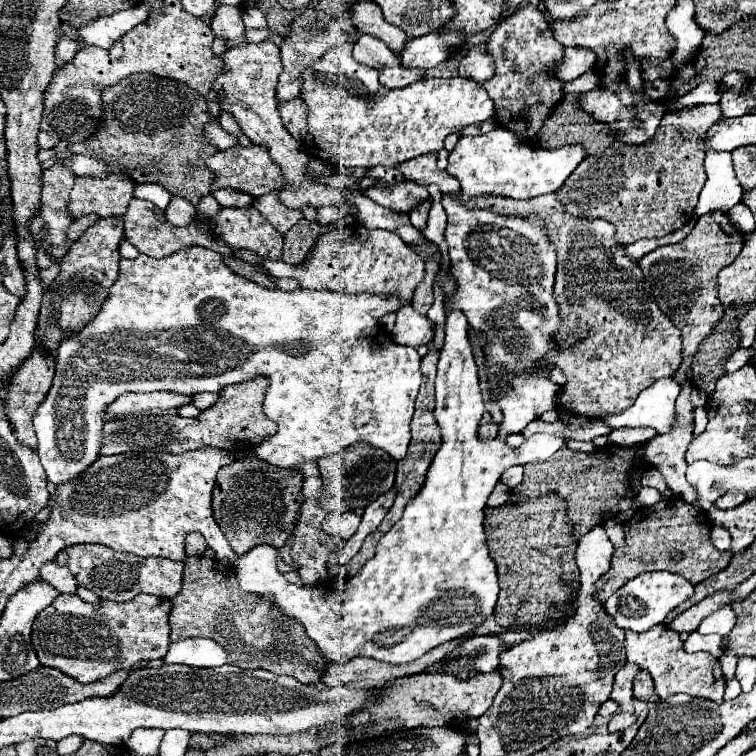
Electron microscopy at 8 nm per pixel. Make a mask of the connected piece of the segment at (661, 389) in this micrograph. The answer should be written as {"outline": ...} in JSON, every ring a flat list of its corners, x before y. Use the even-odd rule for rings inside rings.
{"outline":[[661,378,653,386,645,388,631,408,603,420,613,430,623,426,649,426,655,428,657,434,667,434,667,430,675,426,675,398,679,390,681,386,673,378]]}

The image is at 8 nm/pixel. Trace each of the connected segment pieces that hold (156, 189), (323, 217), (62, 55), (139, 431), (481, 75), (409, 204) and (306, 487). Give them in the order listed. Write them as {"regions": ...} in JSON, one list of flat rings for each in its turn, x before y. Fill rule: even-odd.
{"regions":[[[137,184,135,186,135,198,149,200,159,209,165,210,167,202,171,200,171,194,167,194,167,188,159,186,159,184],[163,198,167,198,167,200,163,200],[161,202,165,202,165,204,161,204]],[[337,206,319,208,319,210,317,210,317,216,319,216,319,222,321,222,321,224,337,224,337,222,343,218,343,214,339,212]],[[59,38,59,44,57,44,57,48,55,48,55,62,57,62,57,66,63,66,65,62,69,62,73,56,75,56,75,52,79,50,79,42,75,42,75,40,69,40,69,38]],[[251,378,241,384,225,386,219,392,219,400,203,410,195,418,181,418,171,414,151,414,151,416,127,416,121,420,111,420,103,424,103,448,101,454,123,454,129,448,145,448,157,452,183,454,187,450,197,450,201,446,219,446,233,454,251,452,265,438,277,434,275,422,271,422,263,412,263,394,267,392,267,378]],[[485,42,481,46,475,46,467,52,467,56,459,64,459,74,473,78,475,82,485,82,485,78,493,76,493,58,485,54]],[[407,180,391,186,391,188,371,186,365,190,365,194,373,202,387,206,389,210,399,210,401,214,409,214,411,210,415,210,415,206,419,206,419,202,423,202,423,198,429,198,429,192,425,186,419,186,419,184,407,182]],[[319,476,305,478,305,482,303,482,303,496,305,498,317,498,319,490,321,490,321,478]]]}

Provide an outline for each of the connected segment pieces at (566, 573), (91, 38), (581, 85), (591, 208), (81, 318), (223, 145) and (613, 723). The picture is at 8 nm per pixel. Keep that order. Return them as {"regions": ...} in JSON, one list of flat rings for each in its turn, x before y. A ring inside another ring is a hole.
{"regions":[[[512,494,507,504,497,508,485,508,485,534,487,548,497,564,499,574,499,600,495,604,495,620,499,626,527,626,543,624,557,626,561,616,553,616,553,606,565,602,579,590,579,570,575,564,575,546,577,540,571,534,571,524,565,512,565,500,557,494,545,494,537,498,527,498]],[[139,4,129,10,121,10,113,16,105,16,95,22,89,22,87,26,79,28,79,36,87,44,95,44,95,46,109,50,117,38,125,36,133,26,145,22,147,16,149,16,147,8,143,4]],[[589,70,585,72,583,76,571,80,571,82,565,82,563,84,563,92,591,92,591,90,597,90,599,88,599,74,595,74,595,70]],[[699,104,699,106,693,106,693,108,685,108,685,110,679,110,679,112,667,112,663,116,663,122,659,124,659,130,657,134,661,134,661,142,645,142,645,146,627,146,625,142,619,142,615,140,605,152,601,154,593,154,593,156,587,156,575,170,573,174,567,178,567,182,555,192,555,196,559,196,559,200,563,202,563,206,567,208,567,214,575,216,575,218,603,218,607,222,611,222,615,226,615,240,619,244,631,244,635,240,641,240,641,238,661,238,665,234,671,234,675,230,679,230,681,226,685,226,687,222,693,220,693,214,695,214,695,206,697,206,697,196,705,184,705,170,703,170,703,160,705,160,705,148,699,144,699,138,707,132,707,128,717,122,721,118,721,108,719,104]],[[101,218,93,224,61,260,59,276,45,288,39,322,35,330,35,348,55,352,63,338,77,334,107,300,109,288,119,274,119,242,123,240,123,218]],[[207,102,207,108,209,108,209,114,211,114,209,124,205,126,205,138,207,138,207,142,213,144,213,146,219,148,219,150,229,150,229,148,237,146,237,144,239,144,237,136,229,134,229,132,223,130,221,124,219,124,219,108,217,108,217,104]],[[619,712,619,714,615,714,615,716,609,720,609,730,611,730,611,732,619,732,619,730,629,728,633,722,635,722,635,716,633,716,633,714]]]}

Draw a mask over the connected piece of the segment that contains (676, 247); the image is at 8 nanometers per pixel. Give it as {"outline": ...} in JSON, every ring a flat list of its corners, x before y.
{"outline":[[709,212,701,216,691,234,677,244,659,246,657,250,645,254,637,264,645,274,645,280,653,288,655,302,671,318,671,322,681,330,683,342,683,362,673,374,673,378,685,386,691,380,691,360,703,338,709,336,713,324,723,316,723,306,717,300,715,284,721,268,729,266,743,248,743,236,731,226,725,212]]}

